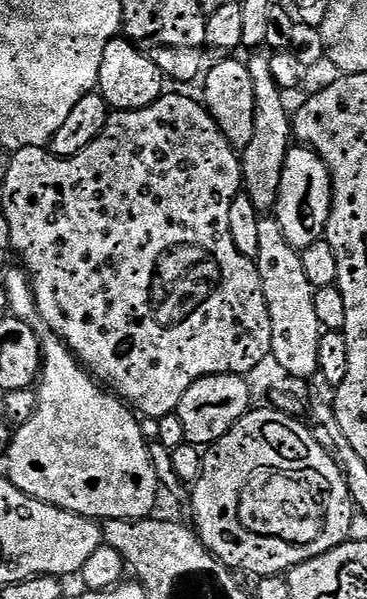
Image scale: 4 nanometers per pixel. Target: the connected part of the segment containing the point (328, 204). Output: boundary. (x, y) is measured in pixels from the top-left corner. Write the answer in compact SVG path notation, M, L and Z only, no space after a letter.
M300 144L290 145L283 164L275 217L283 228L287 240L297 251L305 250L311 244L324 239L325 225L329 222L332 207L333 178L329 175L324 160L310 147Z

